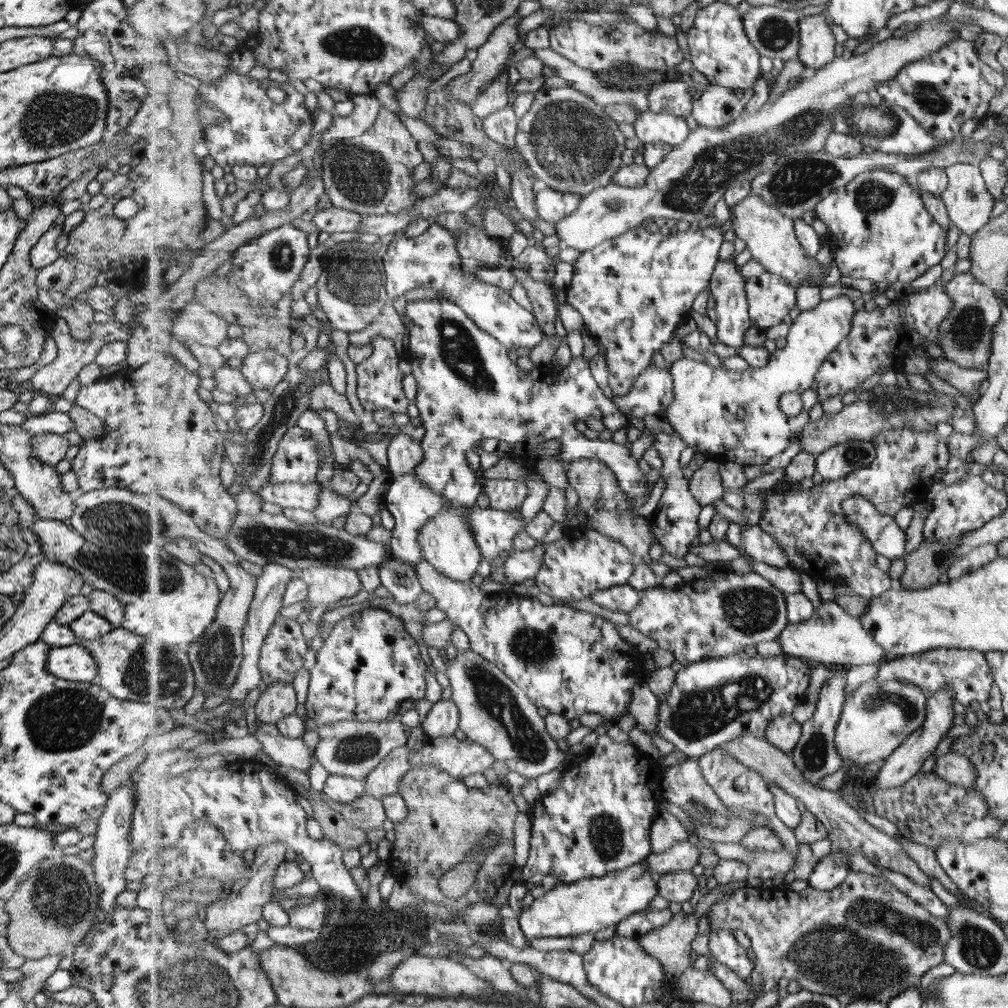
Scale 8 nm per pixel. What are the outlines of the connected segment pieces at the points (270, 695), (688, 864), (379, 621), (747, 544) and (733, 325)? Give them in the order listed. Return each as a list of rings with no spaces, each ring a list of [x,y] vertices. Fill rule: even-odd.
[[[277,681],[259,694],[255,713],[259,722],[277,724],[284,716],[297,710],[297,692],[290,682]]]
[[[688,840],[675,842],[671,848],[665,852],[653,852],[643,862],[646,867],[656,873],[657,876],[675,870],[693,870],[699,864],[703,847],[698,847],[689,843]]]
[[[375,607],[363,609],[363,612],[353,612],[334,624],[329,637],[317,652],[315,666],[309,670],[309,687],[304,702],[305,718],[311,718],[316,724],[352,720],[390,721],[397,718],[403,701],[426,699],[427,664],[423,661],[426,655],[405,630],[403,619],[399,616],[393,618],[393,614],[387,612],[387,609]]]
[[[747,525],[741,529],[743,552],[747,553],[750,558],[763,561],[767,564],[787,568],[790,566],[788,556],[785,551],[777,545],[777,540],[768,532],[765,532],[762,525]]]
[[[721,257],[710,286],[710,291],[716,302],[715,324],[718,328],[716,340],[721,344],[725,344],[736,354],[745,346],[745,336],[753,328],[749,314],[749,300],[747,292],[745,292],[746,280],[739,268],[740,266],[736,264],[735,258]]]

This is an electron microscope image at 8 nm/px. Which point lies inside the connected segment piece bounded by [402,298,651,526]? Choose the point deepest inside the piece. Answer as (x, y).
(469, 388)

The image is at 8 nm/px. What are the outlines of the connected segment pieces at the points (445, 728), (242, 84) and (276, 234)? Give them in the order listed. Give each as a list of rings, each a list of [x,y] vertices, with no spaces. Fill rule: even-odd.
[[[450,698],[434,703],[429,714],[422,719],[423,734],[428,737],[453,737],[460,728],[460,707]]]
[[[231,68],[229,70],[229,74],[221,80],[221,82],[218,82],[216,85],[213,83],[201,83],[199,86],[199,95],[204,98],[207,102],[210,102],[210,104],[214,104],[221,112],[225,114],[225,118],[222,123],[217,123],[216,125],[213,125],[212,127],[209,127],[207,130],[203,131],[205,141],[208,144],[208,147],[210,148],[210,155],[215,160],[215,163],[221,167],[224,166],[235,166],[235,164],[250,164],[251,166],[256,166],[259,168],[259,166],[275,166],[279,160],[283,160],[283,158],[287,158],[287,156],[293,156],[293,154],[297,154],[299,150],[303,150],[305,146],[307,146],[307,142],[309,142],[309,138],[311,138],[311,134],[313,134],[313,130],[315,130],[315,122],[313,121],[312,116],[312,102],[310,101],[309,96],[303,96],[301,92],[297,92],[295,88],[287,84],[281,84],[278,85],[282,90],[287,92],[287,97],[282,103],[275,103],[273,100],[269,99],[269,96],[267,96],[267,88],[269,86],[272,86],[273,80],[271,78],[267,78],[265,80],[257,80],[257,78],[251,78],[251,76],[243,76],[243,74],[237,74],[237,70],[235,68]]]
[[[283,224],[250,240],[234,252],[233,269],[228,273],[229,281],[231,285],[241,289],[251,301],[275,305],[301,278],[303,268],[309,262],[309,256],[311,256],[311,246],[307,232],[293,225]]]

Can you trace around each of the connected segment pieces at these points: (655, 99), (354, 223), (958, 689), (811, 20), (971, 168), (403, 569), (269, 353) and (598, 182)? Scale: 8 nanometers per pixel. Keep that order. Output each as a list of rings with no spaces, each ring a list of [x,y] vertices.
[[[663,81],[653,85],[648,93],[650,109],[658,113],[689,118],[698,97],[691,88],[683,81]]]
[[[329,207],[316,209],[312,222],[320,232],[358,232],[359,222],[365,218],[365,215],[353,212],[351,210]]]
[[[937,648],[919,656],[891,657],[879,666],[877,675],[880,680],[899,680],[916,684],[927,693],[934,693],[945,685],[951,685],[954,688],[954,701],[964,706],[973,702],[987,702],[993,688],[992,670],[984,653],[977,650],[963,654],[959,649]]]
[[[825,12],[800,18],[800,53],[798,57],[809,72],[821,70],[837,58],[835,57],[837,46],[835,46],[835,34],[831,30],[831,22],[829,16],[825,16]]]
[[[954,164],[946,170],[949,184],[942,194],[943,202],[946,204],[953,224],[959,228],[959,231],[971,237],[992,219],[993,195],[988,191],[979,164]]]
[[[392,558],[380,566],[382,588],[388,589],[398,604],[411,604],[424,591],[415,565]]]
[[[265,349],[246,355],[241,369],[254,390],[270,390],[285,380],[291,370],[290,361],[291,358],[277,350]]]
[[[569,85],[539,88],[535,92],[531,108],[520,118],[516,134],[516,148],[526,158],[531,172],[537,176],[539,185],[572,192],[582,198],[591,194],[597,187],[614,182],[613,178],[623,164],[621,154],[627,150],[625,142],[627,140],[619,130],[619,122],[604,111],[604,106]]]

